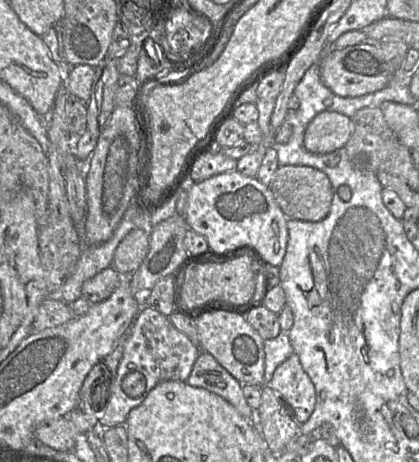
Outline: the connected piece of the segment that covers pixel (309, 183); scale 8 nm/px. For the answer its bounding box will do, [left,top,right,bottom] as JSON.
[268,166,333,222]

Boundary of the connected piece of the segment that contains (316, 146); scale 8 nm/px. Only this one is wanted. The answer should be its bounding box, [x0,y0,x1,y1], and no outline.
[303,111,352,154]

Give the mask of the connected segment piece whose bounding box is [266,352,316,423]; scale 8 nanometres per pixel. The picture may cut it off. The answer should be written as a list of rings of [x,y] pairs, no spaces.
[[[296,352],[276,368],[266,385],[280,393],[284,408],[289,409],[289,415],[298,423],[305,423],[311,417],[316,405],[316,389]]]

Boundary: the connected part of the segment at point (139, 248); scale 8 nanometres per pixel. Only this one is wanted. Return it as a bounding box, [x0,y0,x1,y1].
[110,228,149,276]

